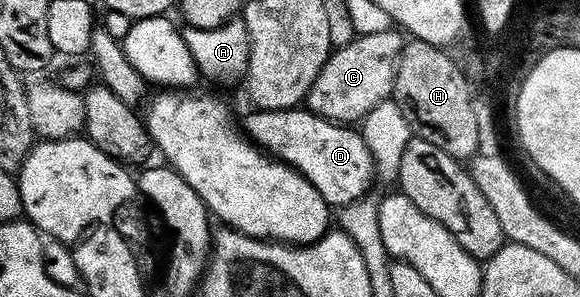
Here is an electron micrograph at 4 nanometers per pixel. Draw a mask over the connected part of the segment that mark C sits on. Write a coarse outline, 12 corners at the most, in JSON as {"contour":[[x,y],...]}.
{"contour":[[399,31],[337,47],[308,111],[345,126],[391,97]]}

